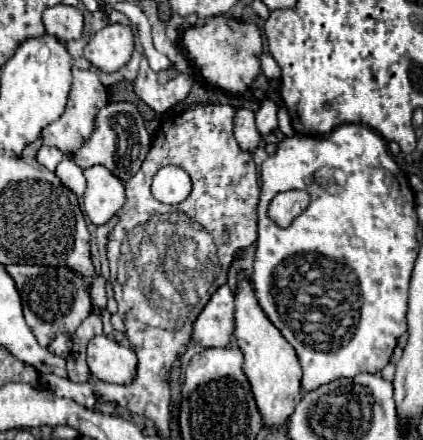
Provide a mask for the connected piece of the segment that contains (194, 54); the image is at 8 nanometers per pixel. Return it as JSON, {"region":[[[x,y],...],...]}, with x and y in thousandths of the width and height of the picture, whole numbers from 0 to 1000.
{"region":[[[506,36],[492,55],[440,68],[430,77],[430,105],[496,195],[515,195],[548,214],[582,209],[596,195],[600,177],[619,164],[610,136],[610,123],[619,118],[615,64],[605,55],[582,55],[563,41]]]}

